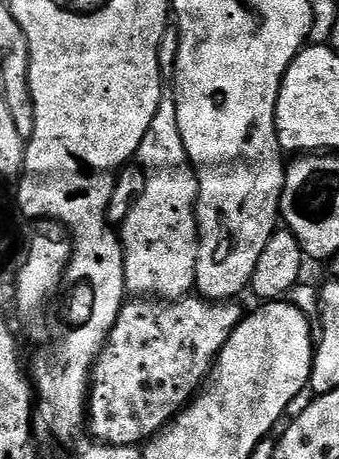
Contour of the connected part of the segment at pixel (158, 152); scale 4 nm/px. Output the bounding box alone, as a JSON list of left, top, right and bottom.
[120,85,198,299]

